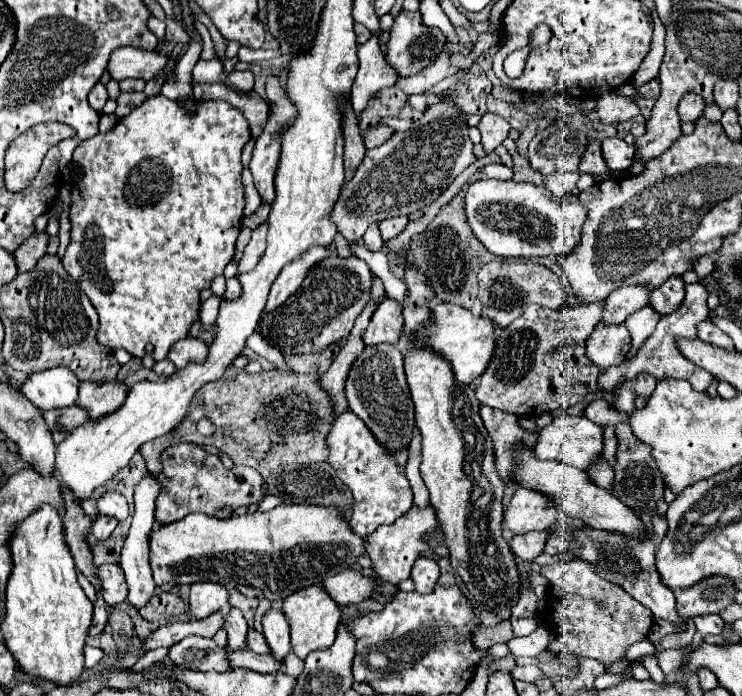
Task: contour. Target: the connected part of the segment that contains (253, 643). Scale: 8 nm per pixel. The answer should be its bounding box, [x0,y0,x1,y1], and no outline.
[248,628,270,654]

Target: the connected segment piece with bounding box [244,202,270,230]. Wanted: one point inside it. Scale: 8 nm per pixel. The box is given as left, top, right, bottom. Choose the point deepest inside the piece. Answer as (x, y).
(261, 214)

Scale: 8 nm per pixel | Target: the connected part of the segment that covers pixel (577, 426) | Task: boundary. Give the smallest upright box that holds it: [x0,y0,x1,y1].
[534,414,602,470]

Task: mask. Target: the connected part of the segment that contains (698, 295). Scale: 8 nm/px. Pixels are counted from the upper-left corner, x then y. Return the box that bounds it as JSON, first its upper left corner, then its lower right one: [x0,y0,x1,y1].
[622,282,714,392]

